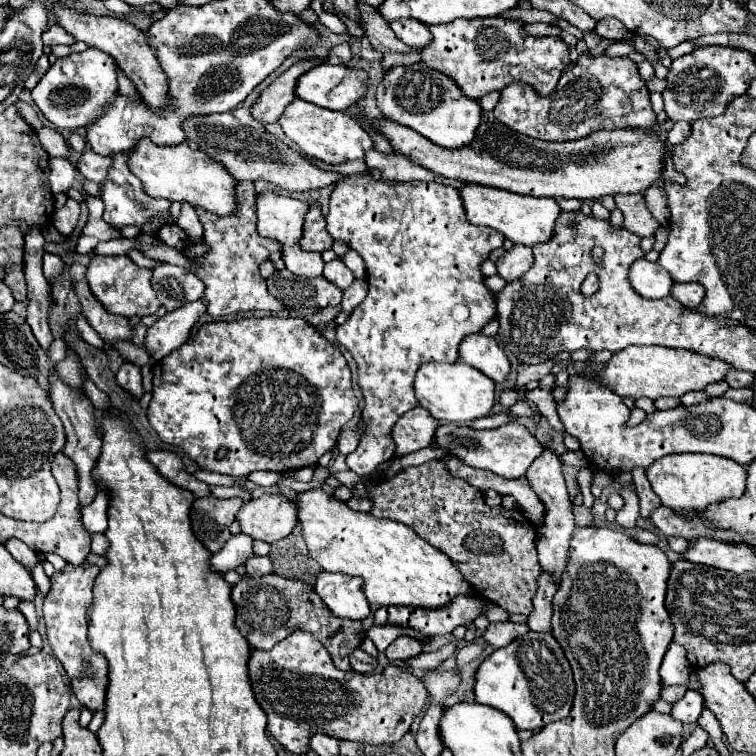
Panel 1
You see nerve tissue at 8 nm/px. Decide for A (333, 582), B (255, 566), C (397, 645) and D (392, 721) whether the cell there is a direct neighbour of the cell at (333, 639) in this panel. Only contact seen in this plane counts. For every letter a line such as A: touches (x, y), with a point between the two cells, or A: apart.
A: touches (330, 609)
B: touches (259, 575)
C: apart
D: touches (314, 637)

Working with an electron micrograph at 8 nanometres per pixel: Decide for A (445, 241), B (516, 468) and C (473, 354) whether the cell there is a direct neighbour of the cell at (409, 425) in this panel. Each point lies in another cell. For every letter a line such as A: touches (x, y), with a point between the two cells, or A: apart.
A: touches (394, 424)
B: touches (433, 433)
C: apart

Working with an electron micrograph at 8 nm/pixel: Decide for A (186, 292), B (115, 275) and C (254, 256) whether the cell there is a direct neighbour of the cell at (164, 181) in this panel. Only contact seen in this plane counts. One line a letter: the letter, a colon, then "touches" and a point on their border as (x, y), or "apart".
A: apart
B: apart
C: touches (219, 213)

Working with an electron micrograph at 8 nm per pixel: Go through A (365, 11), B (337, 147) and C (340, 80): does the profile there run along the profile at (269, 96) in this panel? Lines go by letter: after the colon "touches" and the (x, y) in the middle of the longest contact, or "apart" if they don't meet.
A: apart
B: touches (284, 109)
C: touches (300, 76)

